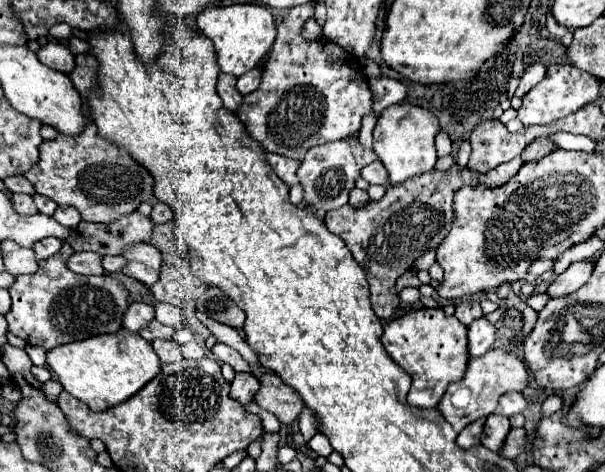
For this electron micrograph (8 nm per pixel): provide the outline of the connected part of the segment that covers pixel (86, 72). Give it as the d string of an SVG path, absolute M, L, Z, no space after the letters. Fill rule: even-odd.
M76 55L76 69L70 73L70 79L82 95L82 109L88 117L88 125L78 135L58 133L56 139L44 141L40 145L40 161L32 167L32 171L26 171L24 177L34 185L36 193L50 197L58 205L76 207L84 221L112 223L134 213L140 203L154 201L154 177L146 171L146 167L140 167L126 149L98 135L98 127L88 105L90 91L98 89L96 77L98 61L92 55Z

